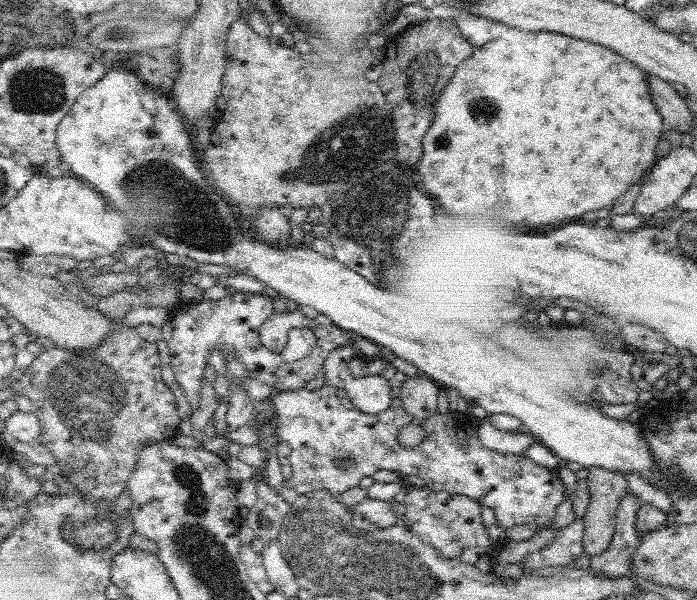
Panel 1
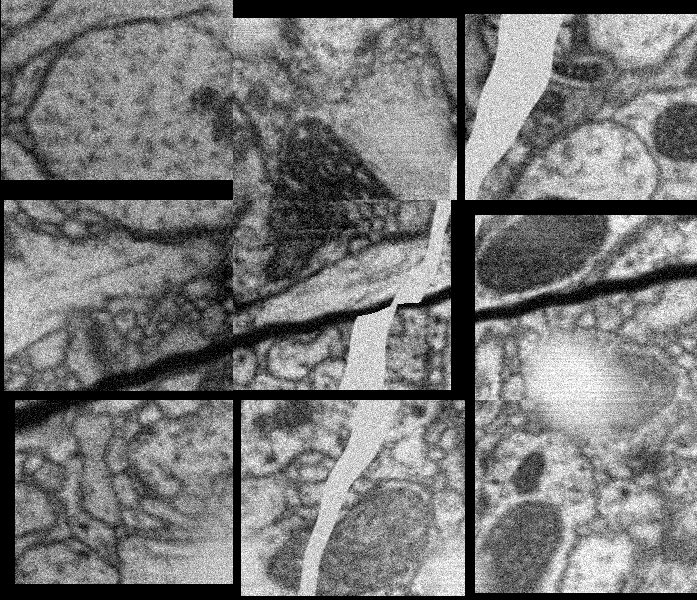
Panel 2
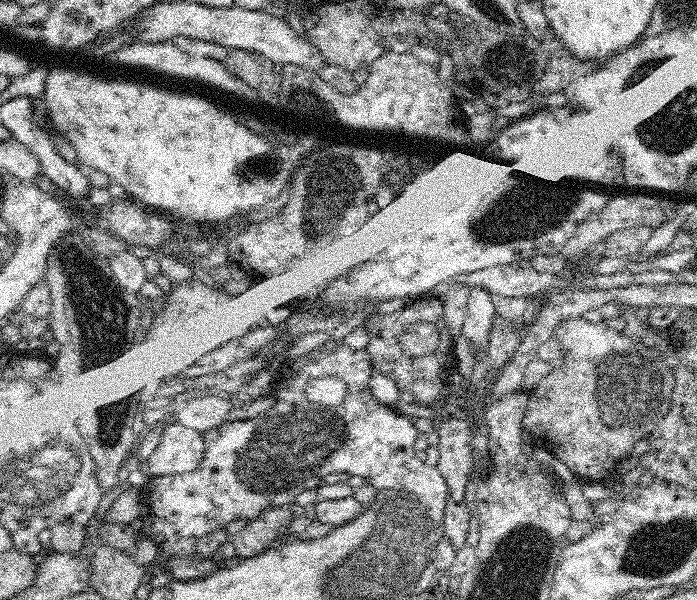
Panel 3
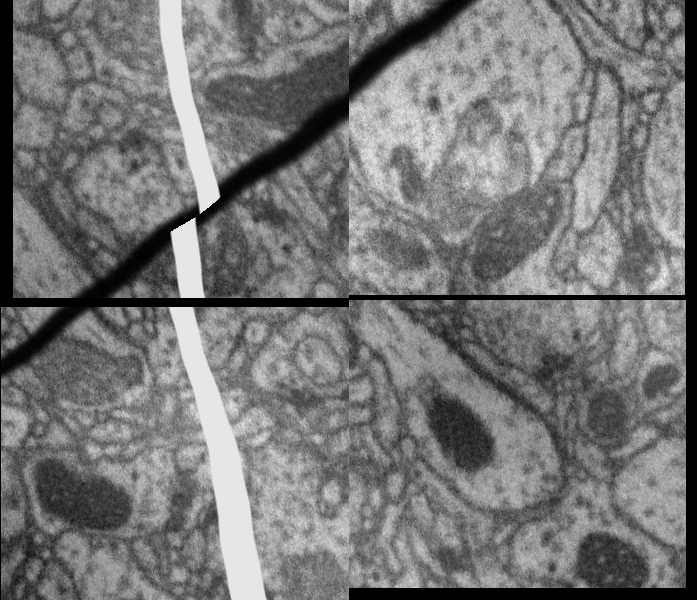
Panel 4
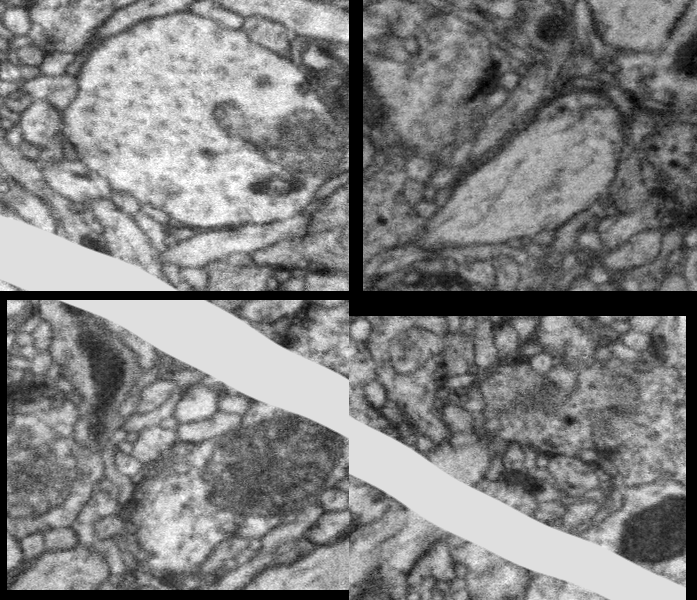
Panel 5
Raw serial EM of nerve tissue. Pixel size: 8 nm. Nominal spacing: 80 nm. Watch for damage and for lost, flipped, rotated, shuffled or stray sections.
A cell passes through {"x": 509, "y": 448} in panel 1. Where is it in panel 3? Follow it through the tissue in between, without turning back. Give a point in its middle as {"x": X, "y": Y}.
{"x": 181, "y": 451}

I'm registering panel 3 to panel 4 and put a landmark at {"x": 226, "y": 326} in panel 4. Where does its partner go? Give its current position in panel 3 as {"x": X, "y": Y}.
{"x": 375, "y": 422}

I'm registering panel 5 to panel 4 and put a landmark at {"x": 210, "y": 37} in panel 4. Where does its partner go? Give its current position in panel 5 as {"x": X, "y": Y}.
{"x": 41, "y": 435}

